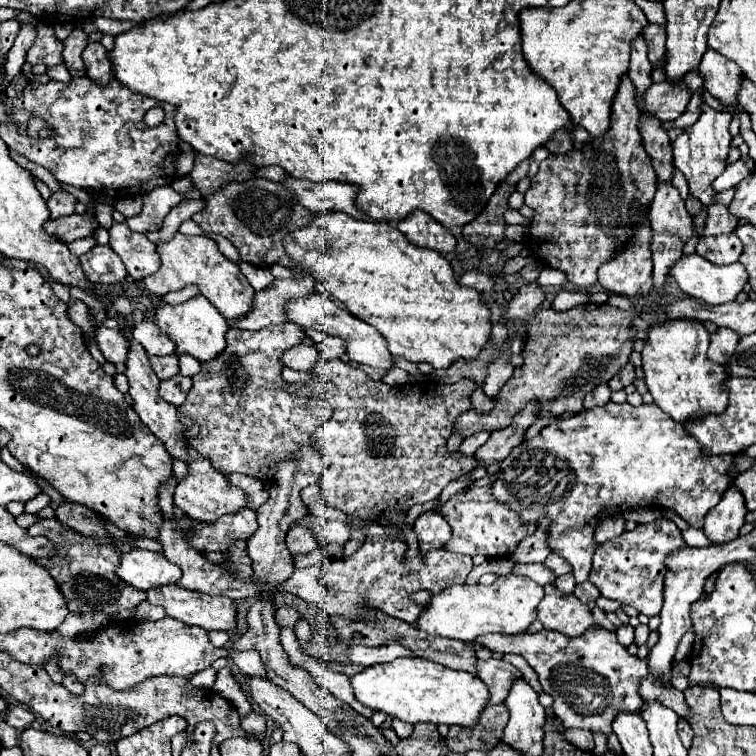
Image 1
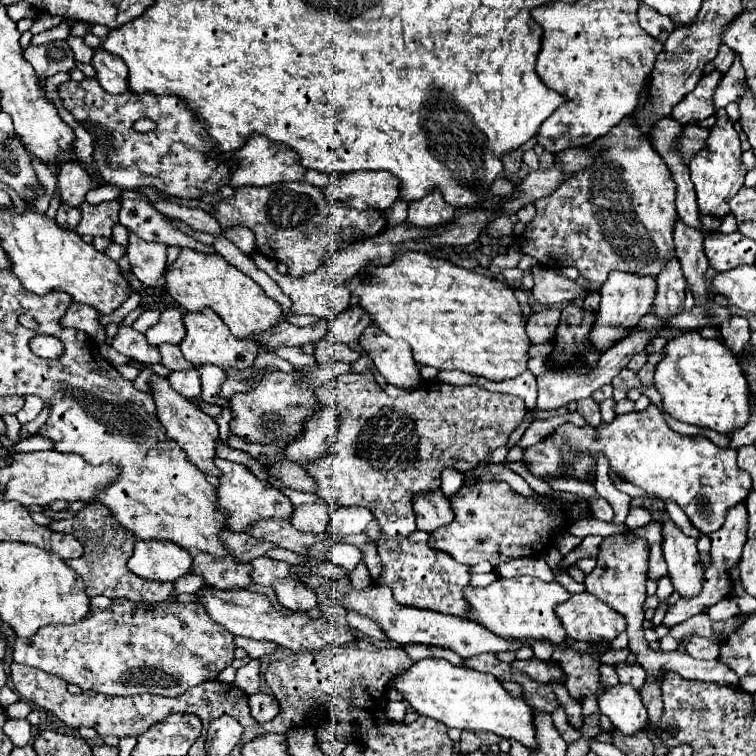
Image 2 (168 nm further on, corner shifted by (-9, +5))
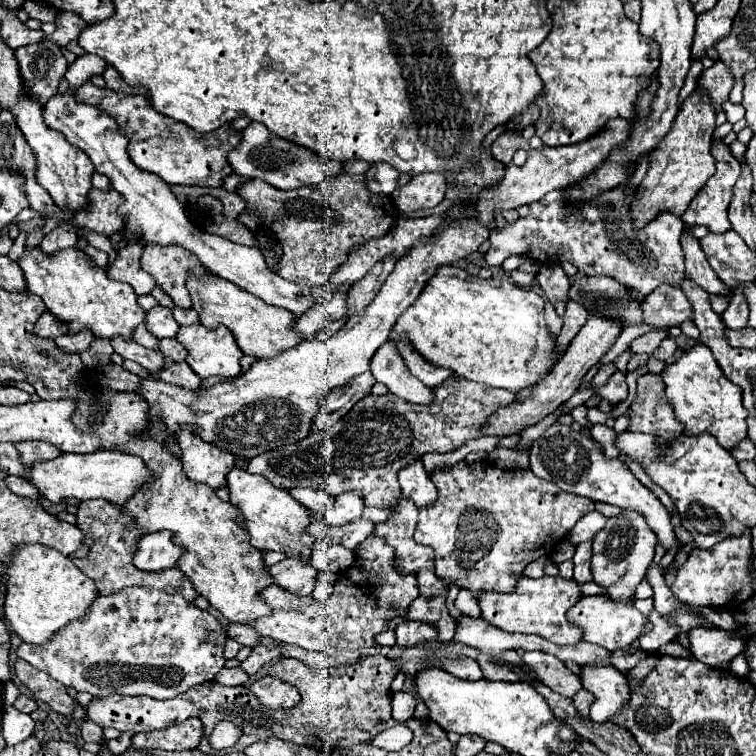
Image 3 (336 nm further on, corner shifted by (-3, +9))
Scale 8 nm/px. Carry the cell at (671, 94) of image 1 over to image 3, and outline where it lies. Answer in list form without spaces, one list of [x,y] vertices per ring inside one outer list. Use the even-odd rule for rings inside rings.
[[[716,61],[710,69],[702,71],[700,83],[702,89],[708,91],[714,109],[722,111],[722,103],[728,101],[730,89],[734,87],[734,75],[730,73],[730,67],[726,67],[722,61]]]

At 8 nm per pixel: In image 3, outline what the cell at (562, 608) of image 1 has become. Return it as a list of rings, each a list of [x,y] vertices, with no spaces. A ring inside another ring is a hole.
[[[596,595],[596,597],[582,597],[570,611],[568,619],[578,623],[584,631],[584,641],[602,645],[608,651],[616,651],[622,647],[632,645],[634,639],[638,639],[644,631],[646,617],[634,607],[634,603],[622,603],[622,601],[612,601],[606,595]]]

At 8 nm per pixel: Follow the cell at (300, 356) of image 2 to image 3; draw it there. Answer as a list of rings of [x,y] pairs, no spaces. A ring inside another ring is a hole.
[[[204,325],[180,327],[178,341],[188,349],[186,363],[194,369],[200,379],[206,377],[236,377],[240,375],[242,351],[238,349],[230,329],[206,329]]]

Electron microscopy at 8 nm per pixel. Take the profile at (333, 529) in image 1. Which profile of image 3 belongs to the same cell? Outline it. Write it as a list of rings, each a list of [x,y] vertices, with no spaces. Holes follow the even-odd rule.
[[[340,493],[336,495],[334,509],[326,515],[324,521],[330,525],[346,525],[352,519],[360,517],[362,509],[364,509],[362,493]]]

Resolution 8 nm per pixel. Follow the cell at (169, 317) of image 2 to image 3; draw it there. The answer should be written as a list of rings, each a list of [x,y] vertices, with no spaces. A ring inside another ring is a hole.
[[[156,305],[148,311],[146,315],[146,329],[158,337],[158,339],[164,339],[164,337],[176,337],[178,333],[178,323],[174,321],[172,317],[172,311],[162,307],[162,305]]]

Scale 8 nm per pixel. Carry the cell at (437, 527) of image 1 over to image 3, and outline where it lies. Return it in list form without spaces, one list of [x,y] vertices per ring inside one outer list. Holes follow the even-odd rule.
[[[412,461],[406,465],[406,469],[398,473],[398,483],[404,497],[412,499],[418,507],[426,507],[436,501],[436,487],[430,481],[430,475],[424,469],[422,461]]]

